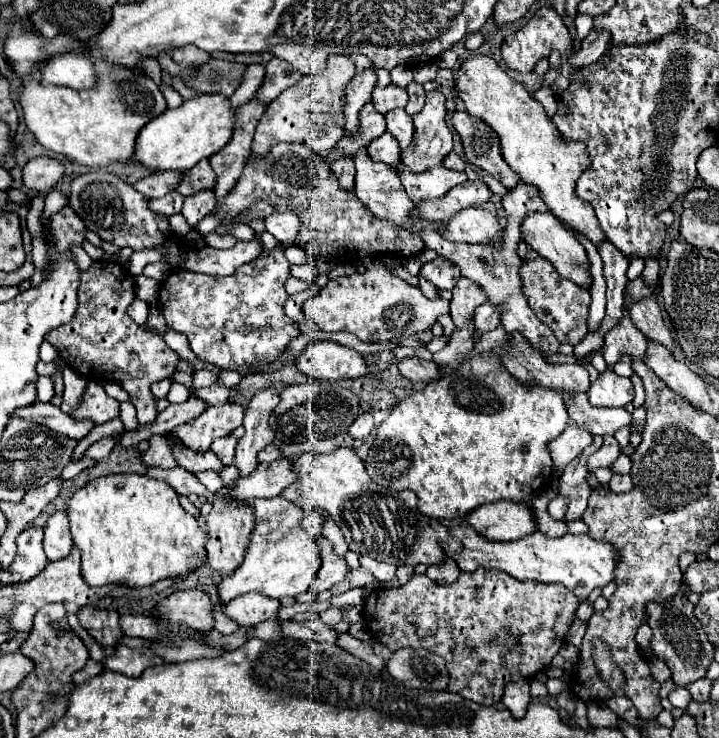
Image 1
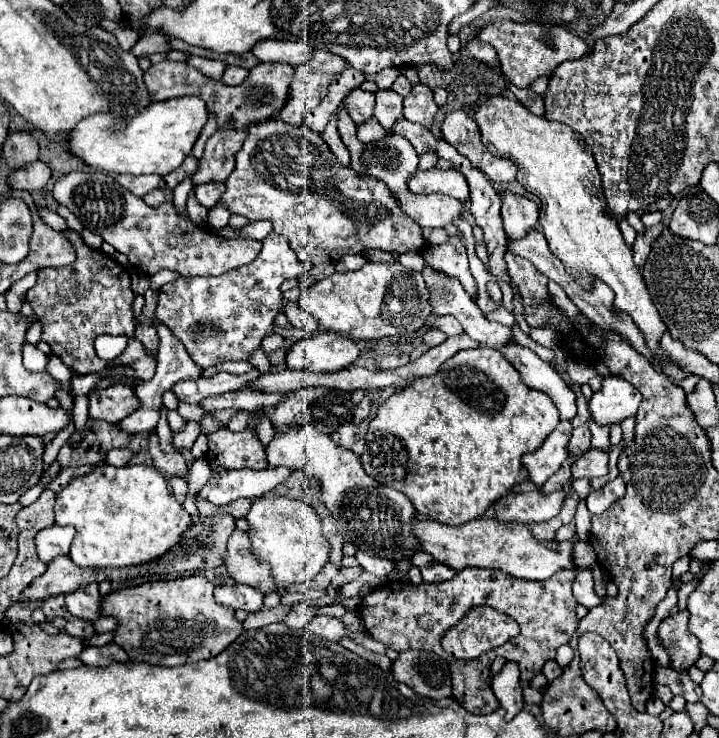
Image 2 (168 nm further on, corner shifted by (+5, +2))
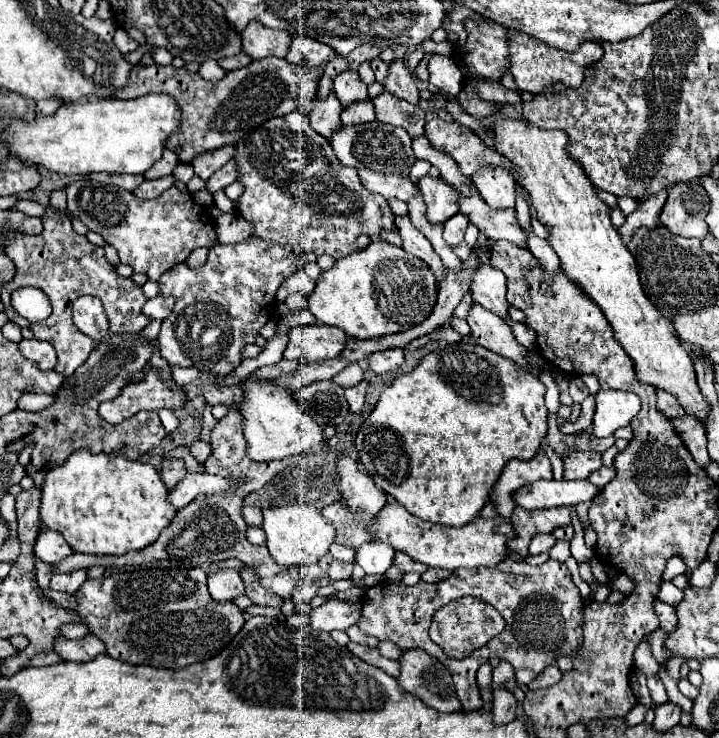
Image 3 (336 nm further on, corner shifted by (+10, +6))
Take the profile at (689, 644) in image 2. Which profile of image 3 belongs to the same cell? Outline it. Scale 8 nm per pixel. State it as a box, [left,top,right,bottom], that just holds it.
[654,601,676,633]

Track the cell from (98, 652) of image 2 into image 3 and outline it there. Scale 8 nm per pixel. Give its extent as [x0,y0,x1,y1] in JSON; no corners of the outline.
[54,635,104,663]

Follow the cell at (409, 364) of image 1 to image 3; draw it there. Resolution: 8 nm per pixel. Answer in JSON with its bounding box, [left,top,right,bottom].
[368,349,404,373]

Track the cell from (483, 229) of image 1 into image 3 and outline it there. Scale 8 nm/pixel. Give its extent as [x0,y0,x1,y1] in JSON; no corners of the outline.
[330,121,416,201]

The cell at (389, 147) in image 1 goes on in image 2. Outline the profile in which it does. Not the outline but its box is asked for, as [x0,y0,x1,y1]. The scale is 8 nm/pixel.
[357,117,387,143]

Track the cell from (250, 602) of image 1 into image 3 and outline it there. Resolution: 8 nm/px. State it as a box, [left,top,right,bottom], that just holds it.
[208,569,244,601]

